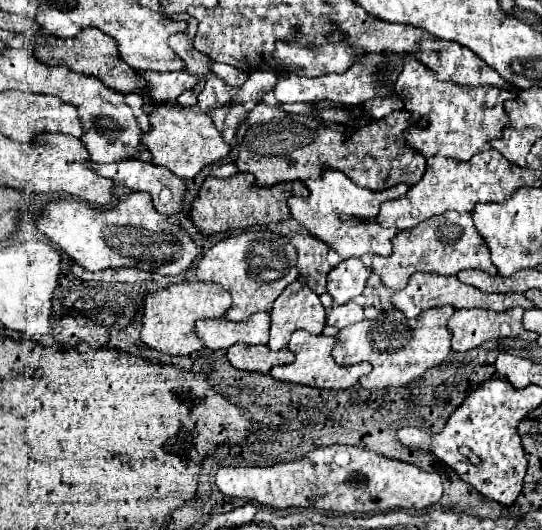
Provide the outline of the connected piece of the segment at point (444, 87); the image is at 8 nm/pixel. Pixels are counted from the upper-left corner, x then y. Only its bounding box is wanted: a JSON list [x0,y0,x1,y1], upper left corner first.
[396,54,518,160]

